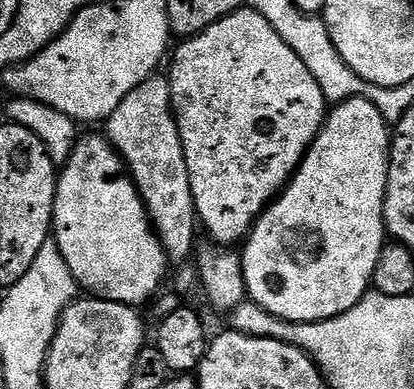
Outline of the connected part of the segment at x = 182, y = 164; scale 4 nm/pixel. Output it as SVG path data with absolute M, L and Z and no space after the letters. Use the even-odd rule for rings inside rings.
M165 77L148 79L132 91L123 105L107 120L107 138L127 165L127 174L141 194L157 238L165 246L165 254L177 265L194 254L193 238L199 232L197 210L193 204L191 181L183 153L177 120L173 118L173 98L169 80Z

